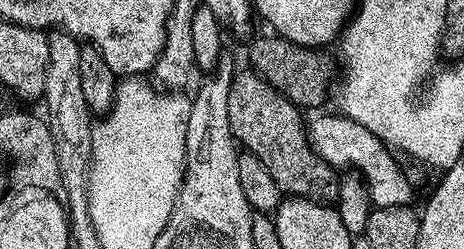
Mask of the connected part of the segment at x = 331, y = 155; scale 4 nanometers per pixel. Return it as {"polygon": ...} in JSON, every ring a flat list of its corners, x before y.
{"polygon":[[338,112,324,114,321,118,314,119,313,122,311,119,307,127,308,144,314,153,323,162,328,162,340,172,347,171,347,166,353,166,351,169,358,172,365,186,368,187,373,207,394,208,395,206,407,206,413,201,411,199,412,186,408,183,403,168,396,163,397,155,385,146,381,138,374,136,374,132,362,128,362,124,345,118]]}

